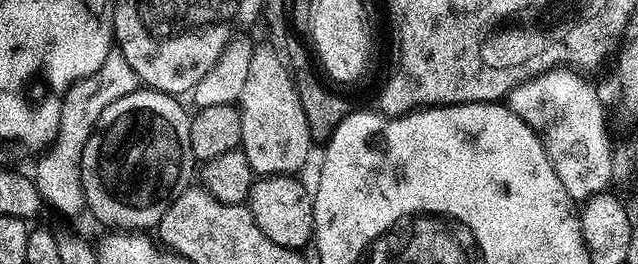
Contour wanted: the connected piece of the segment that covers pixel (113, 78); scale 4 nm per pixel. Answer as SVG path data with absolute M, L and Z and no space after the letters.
M110 54L103 61L98 72L77 80L67 89L62 98L62 108L59 110L59 126L54 140L45 149L38 160L38 173L33 173L32 179L38 186L47 205L51 204L58 212L66 216L78 216L86 208L86 199L82 189L82 151L88 142L90 132L100 114L116 98L126 96L129 92L137 92L140 87L138 75L128 66L121 54Z

